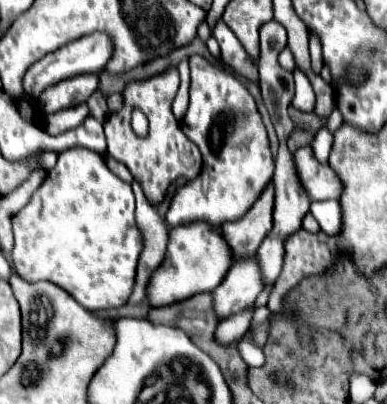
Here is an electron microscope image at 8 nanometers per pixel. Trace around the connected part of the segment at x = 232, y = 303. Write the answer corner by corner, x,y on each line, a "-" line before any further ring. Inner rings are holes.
254,257
246,261
236,261
222,279
222,283
212,291
216,319
224,321
230,315
252,309
262,287
264,285

